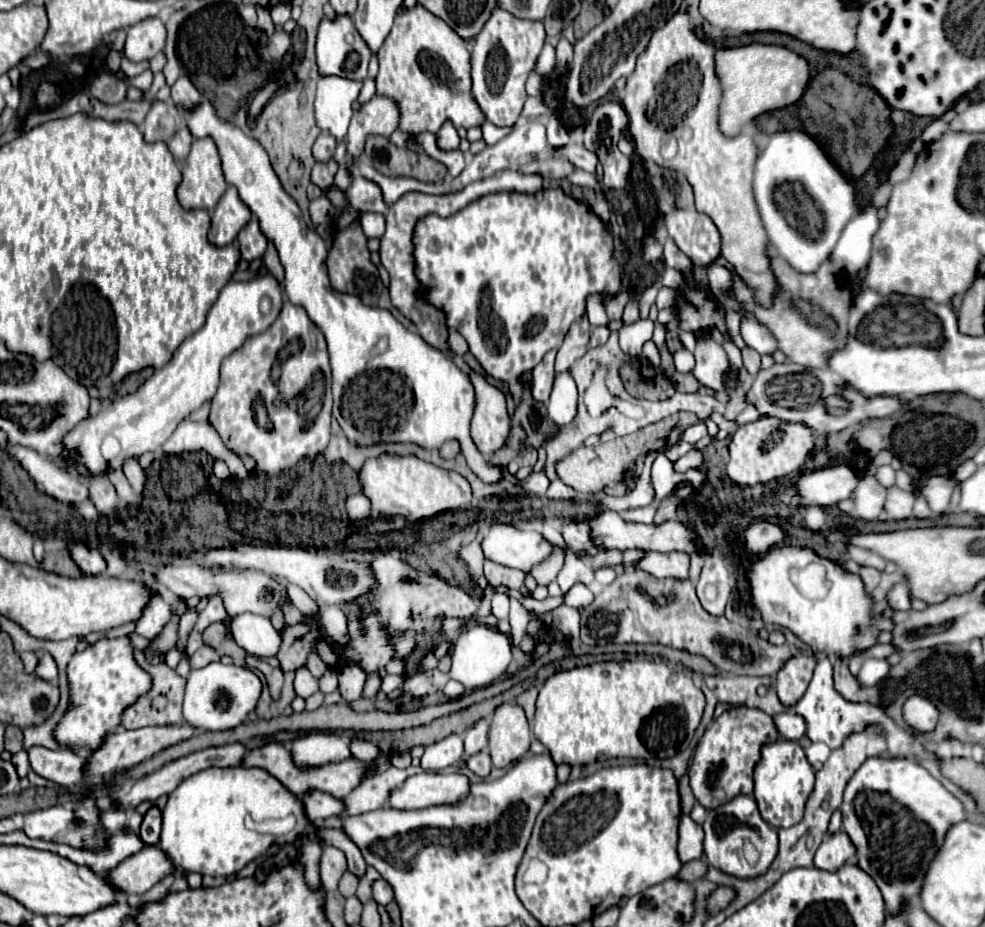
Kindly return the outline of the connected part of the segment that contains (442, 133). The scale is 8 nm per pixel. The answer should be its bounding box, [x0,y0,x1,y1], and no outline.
[437,121,459,151]

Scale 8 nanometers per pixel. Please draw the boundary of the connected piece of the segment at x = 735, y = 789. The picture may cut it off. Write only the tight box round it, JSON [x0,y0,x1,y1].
[689,709,777,809]

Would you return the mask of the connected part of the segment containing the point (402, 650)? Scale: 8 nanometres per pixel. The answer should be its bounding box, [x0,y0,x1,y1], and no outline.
[395,633,415,657]

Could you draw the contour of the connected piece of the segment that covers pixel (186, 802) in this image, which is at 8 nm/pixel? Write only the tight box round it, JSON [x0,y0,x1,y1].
[159,767,315,877]

